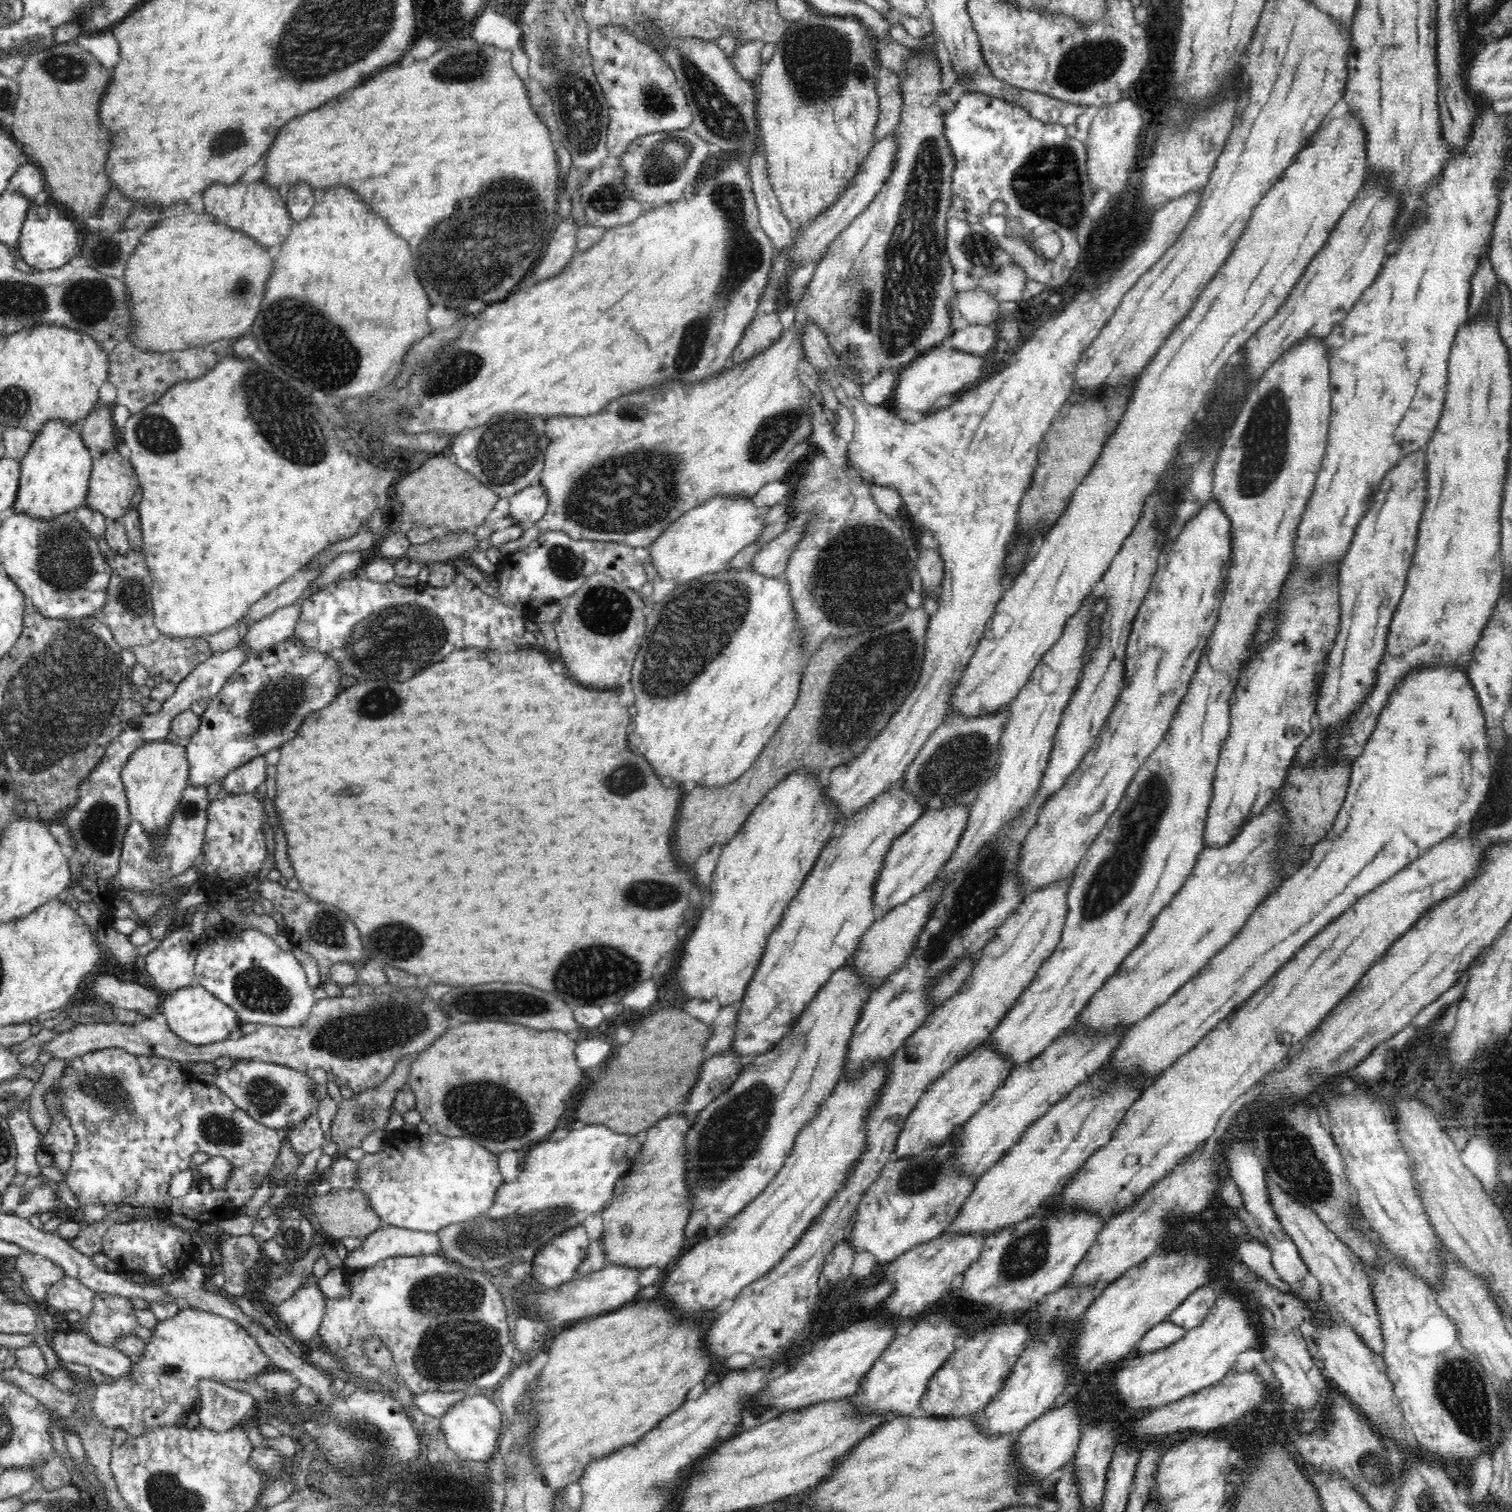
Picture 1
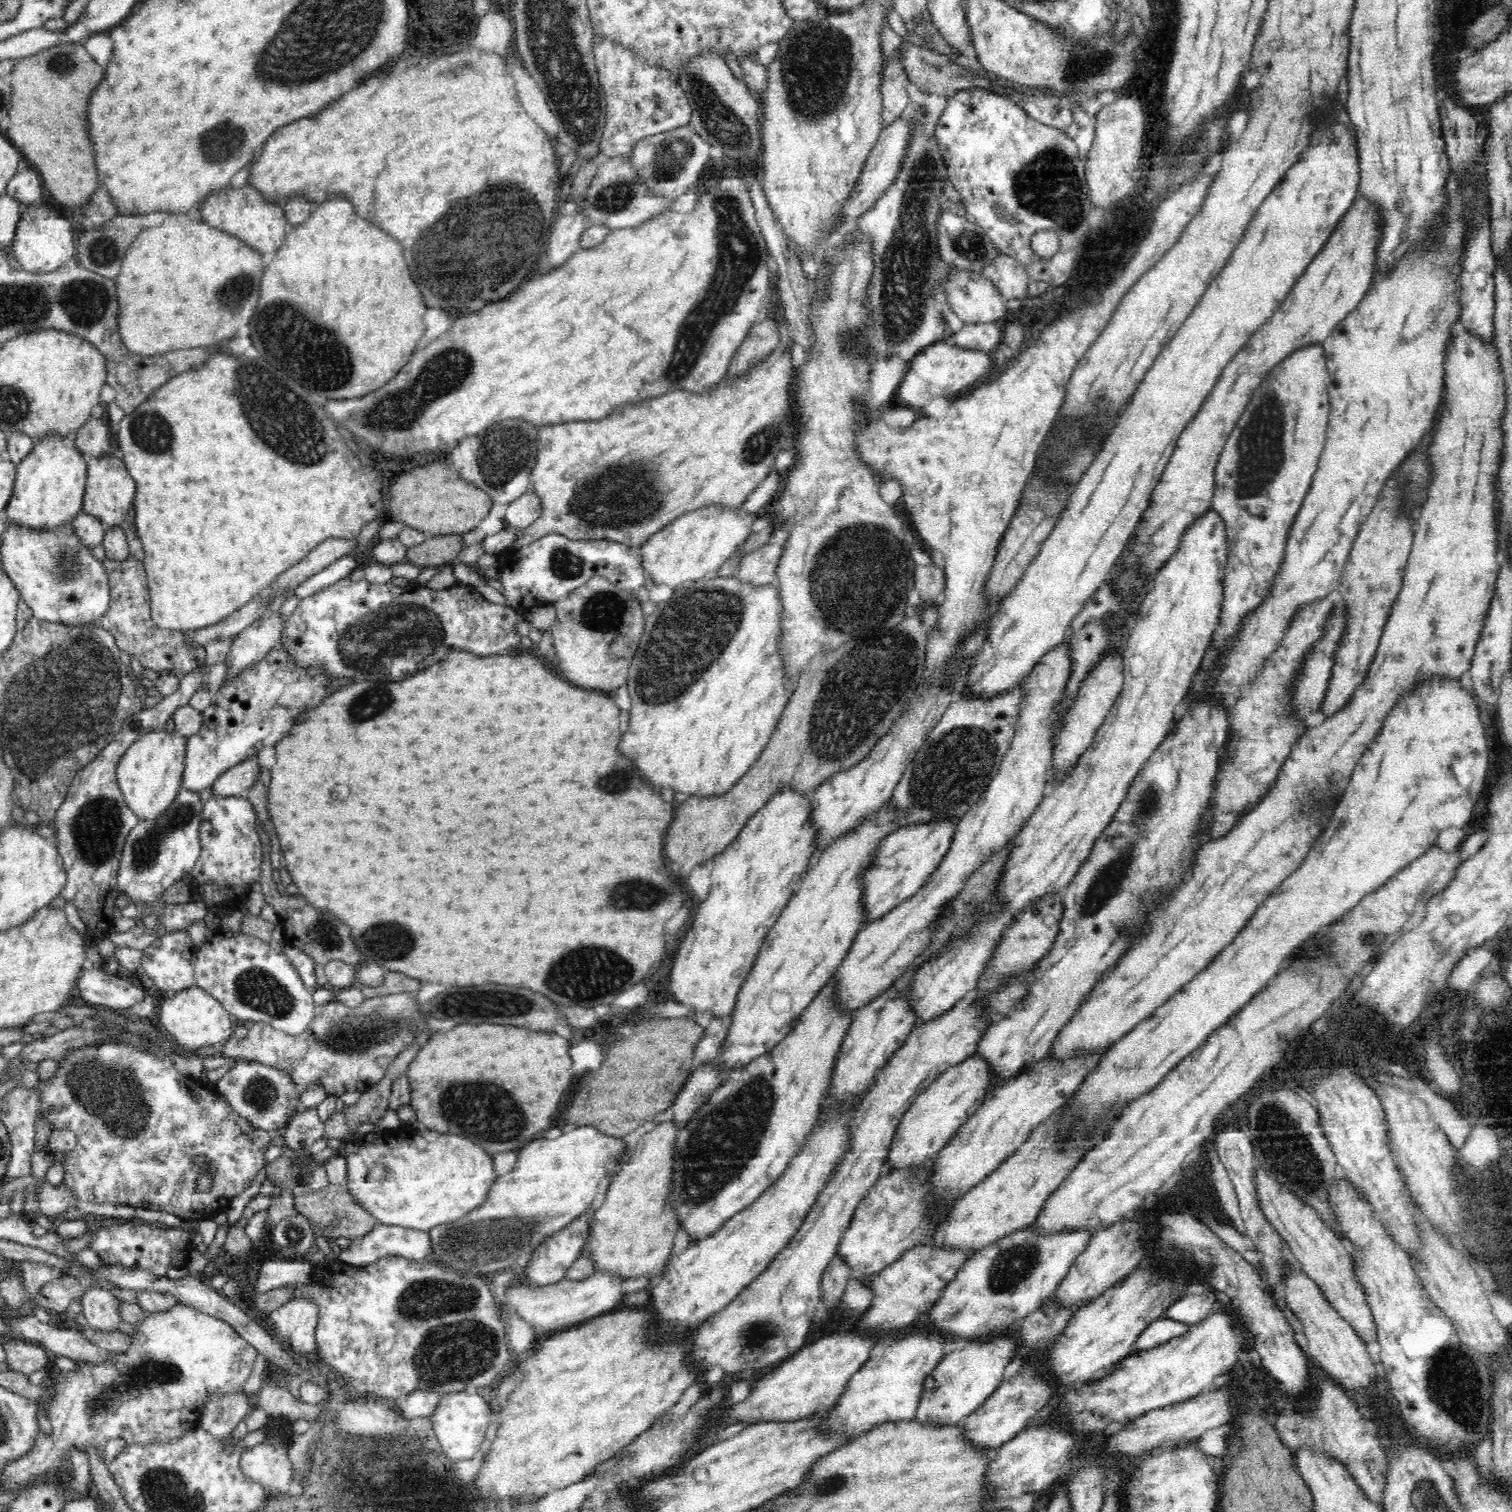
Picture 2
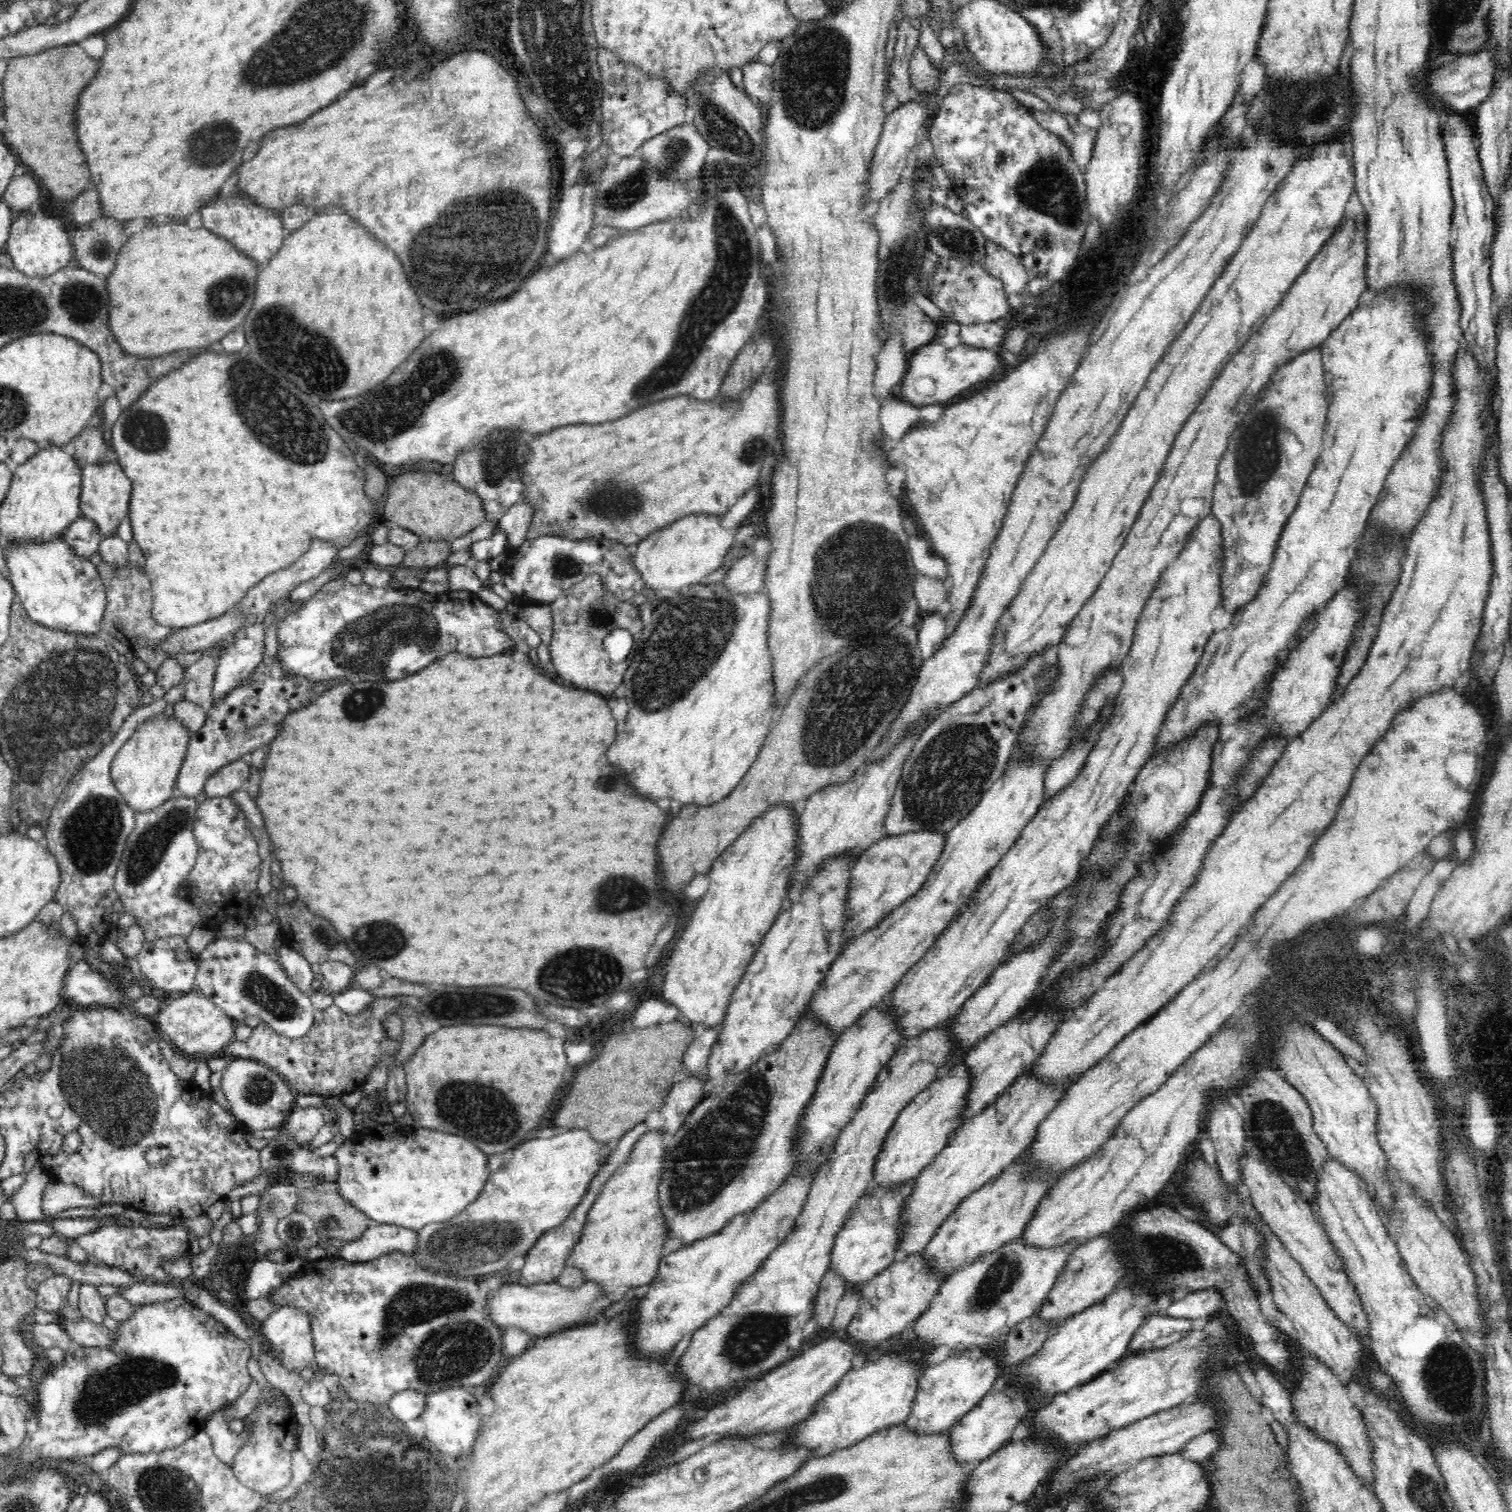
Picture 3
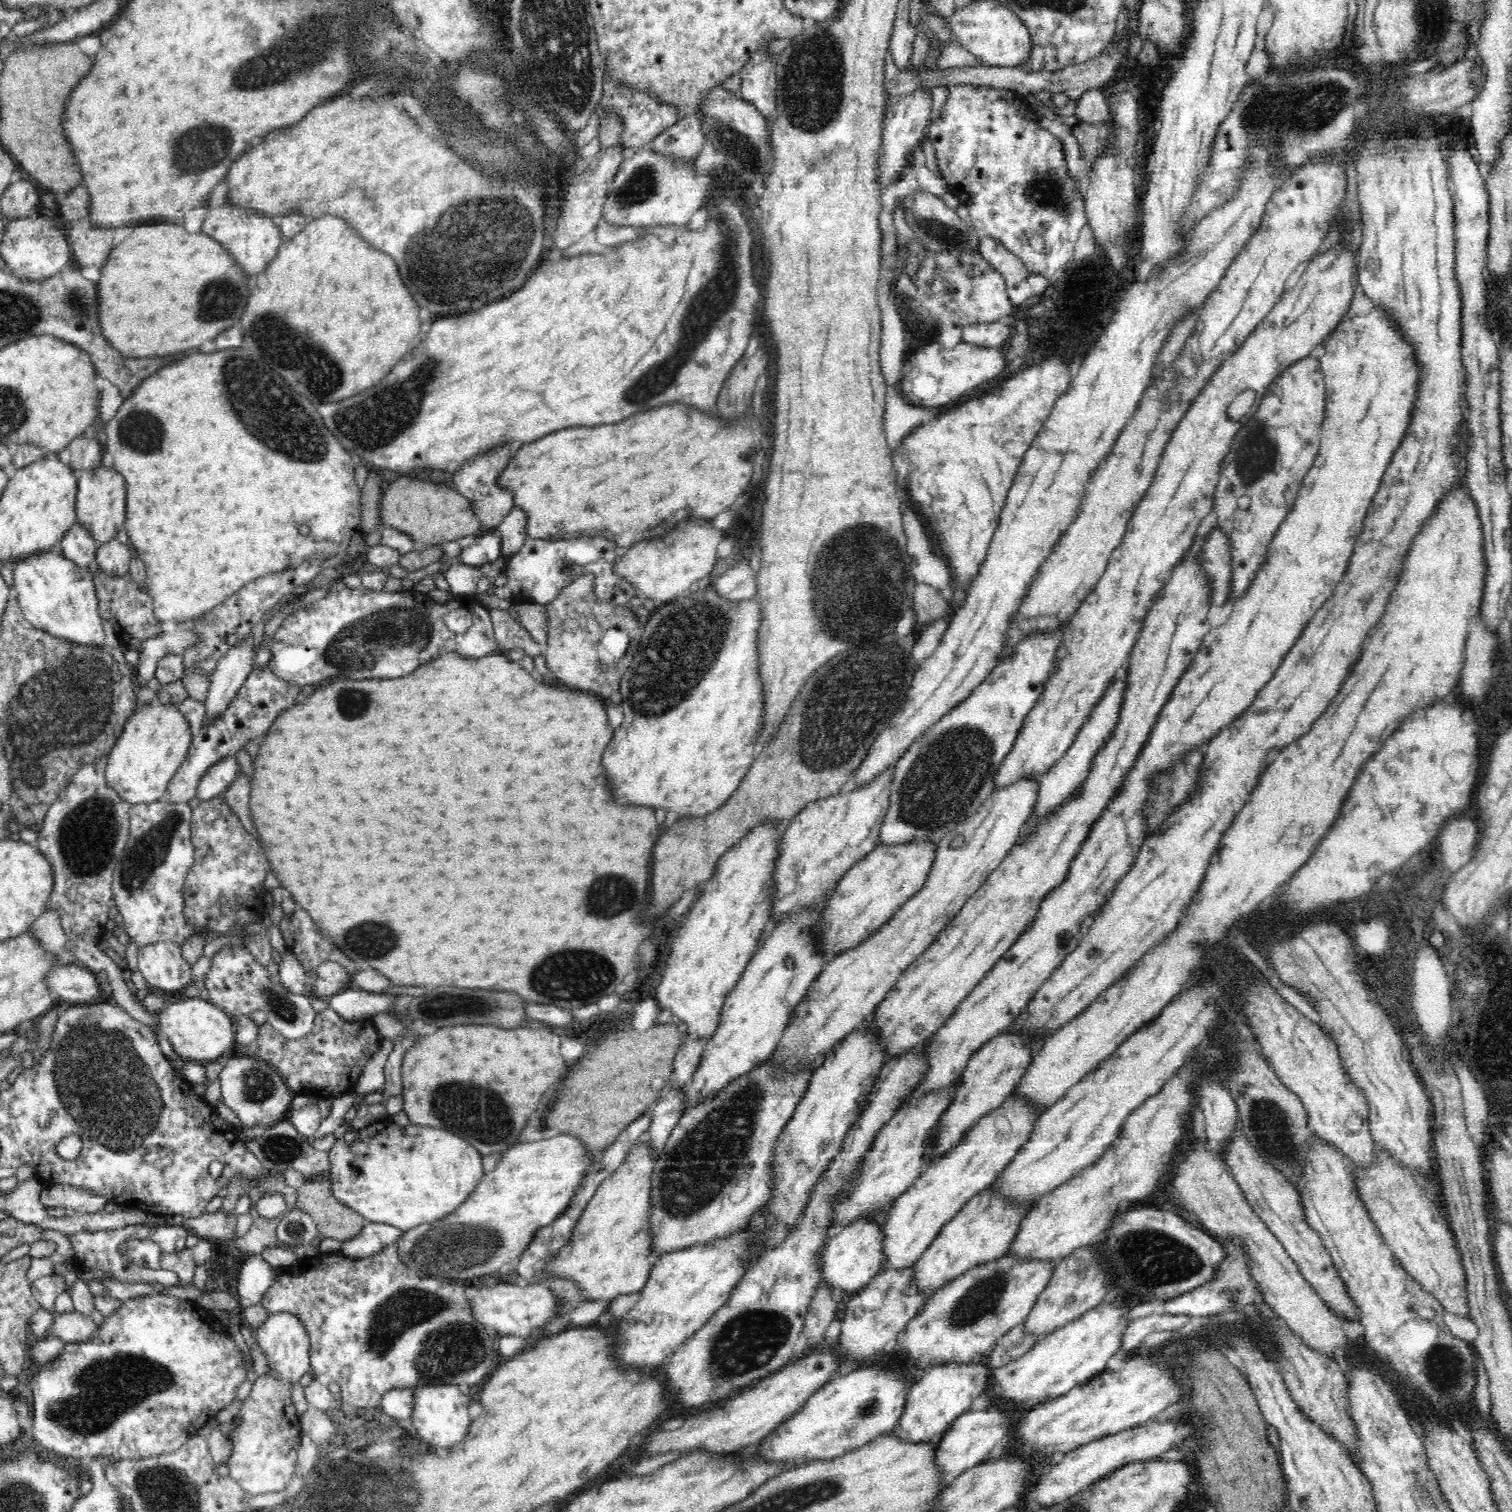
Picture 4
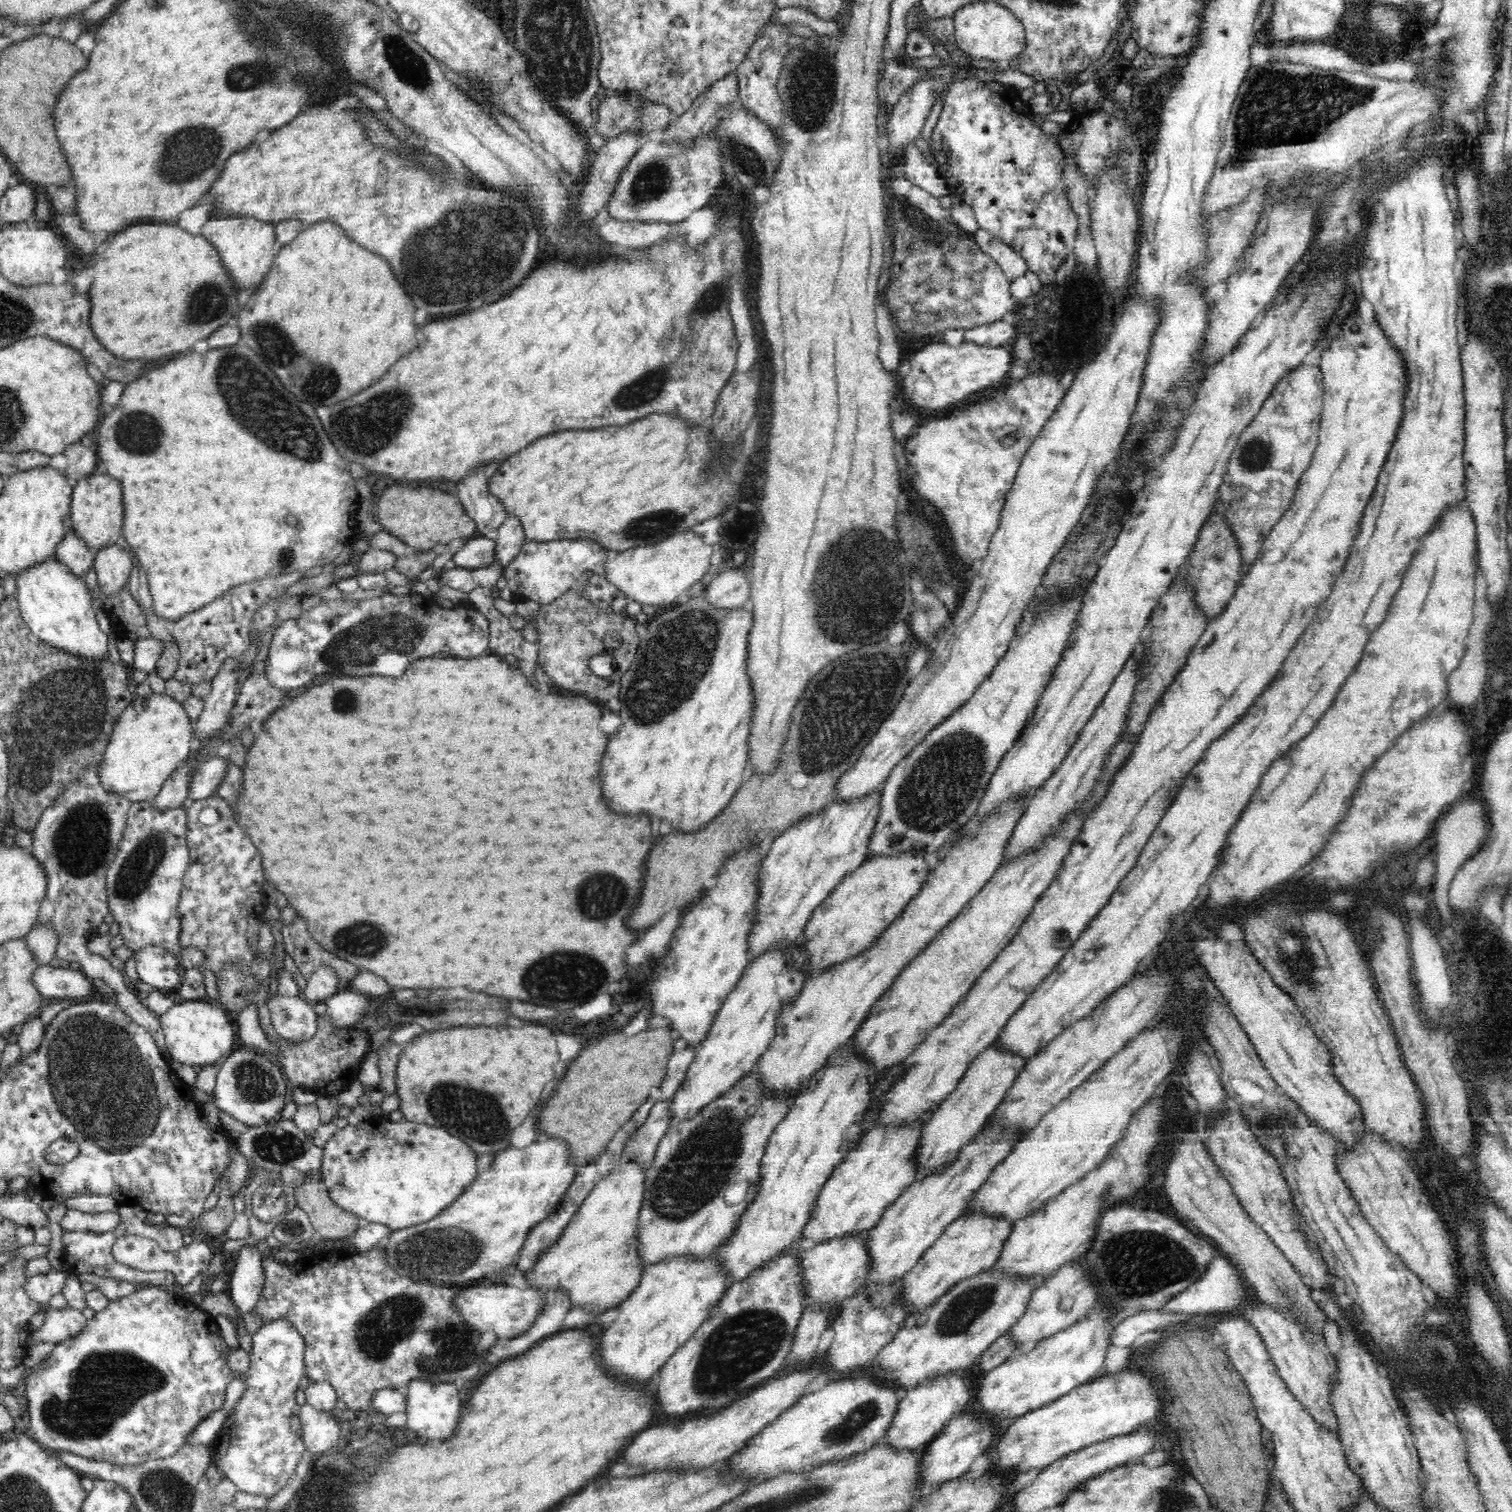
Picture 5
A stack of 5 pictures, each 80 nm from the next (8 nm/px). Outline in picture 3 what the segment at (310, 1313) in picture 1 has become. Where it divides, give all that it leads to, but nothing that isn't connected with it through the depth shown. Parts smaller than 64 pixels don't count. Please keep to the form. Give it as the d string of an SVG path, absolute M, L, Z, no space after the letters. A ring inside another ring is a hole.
M290 1305L279 1306L259 1326L264 1338L268 1339L267 1351L278 1359L280 1365L288 1372L300 1374L304 1368L310 1365L310 1362L315 1360L312 1323L310 1323L310 1314L306 1309Z

